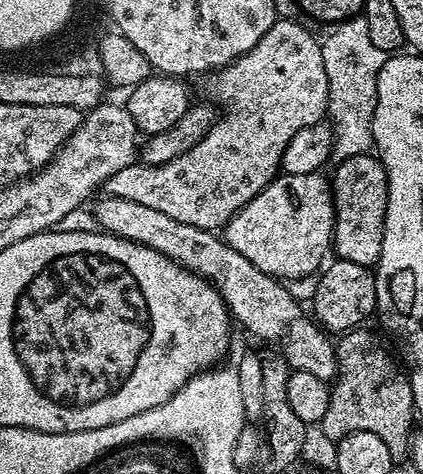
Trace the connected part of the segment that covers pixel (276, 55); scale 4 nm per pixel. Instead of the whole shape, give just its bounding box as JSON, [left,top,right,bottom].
[127,18,328,230]

